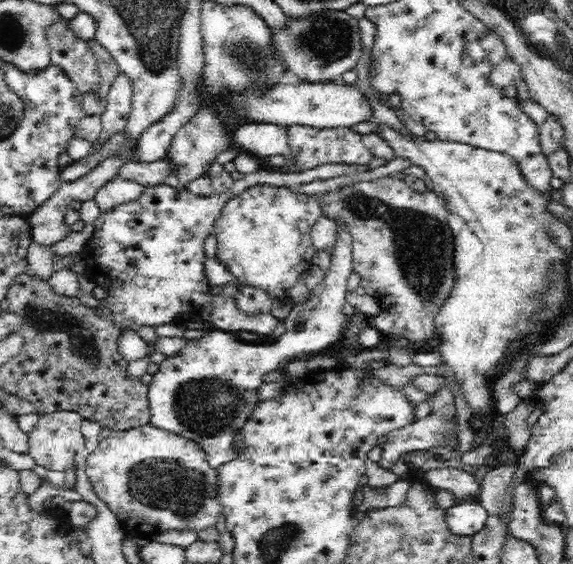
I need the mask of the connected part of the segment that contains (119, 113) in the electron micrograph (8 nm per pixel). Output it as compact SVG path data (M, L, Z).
M120 72L112 82L106 112L101 116L102 133L100 139L105 139L128 124L132 110L132 84L128 76Z

